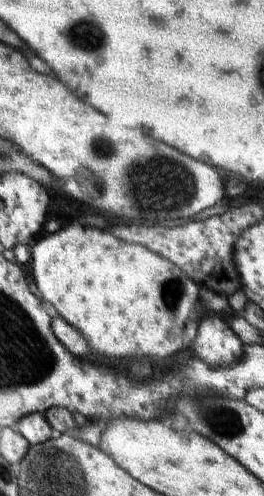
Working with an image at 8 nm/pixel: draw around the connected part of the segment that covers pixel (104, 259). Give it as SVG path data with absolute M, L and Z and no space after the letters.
M79 223L71 224L66 228L61 227L55 233L41 233L37 242L34 246L30 247L30 256L31 256L31 268L33 268L33 278L35 280L35 284L37 288L40 290L40 296L43 300L46 301L49 308L53 313L56 313L59 317L63 318L63 320L67 321L67 324L71 324L77 332L81 332L81 336L87 340L87 344L91 346L91 352L93 354L99 354L99 356L105 356L105 358L141 358L141 356L153 356L153 358L167 358L167 356L173 356L179 348L181 348L181 340L183 340L183 331L185 330L186 322L192 318L195 314L199 313L200 308L200 298L199 298L199 289L200 285L195 284L195 281L191 280L183 270L179 270L175 264L171 264L171 262L167 262L163 256L159 256L159 254L155 254L155 252L151 252L145 246L137 246L137 244L127 244L127 242L121 242L121 240L117 240L117 238L113 238L109 232L105 232L104 230L97 229L95 227L87 226L87 228L83 228L83 225Z

